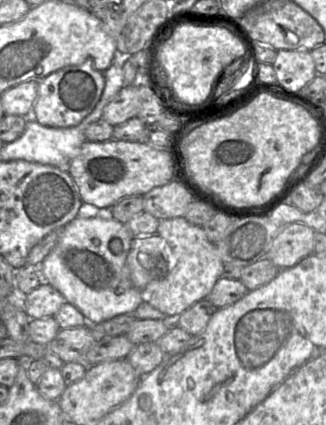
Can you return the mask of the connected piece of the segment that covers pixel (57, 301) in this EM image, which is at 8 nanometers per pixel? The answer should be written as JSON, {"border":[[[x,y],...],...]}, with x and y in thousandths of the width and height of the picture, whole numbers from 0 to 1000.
{"border":[[[144,664],[61,696],[64,727],[92,751],[166,746],[199,711],[196,696]]]}

